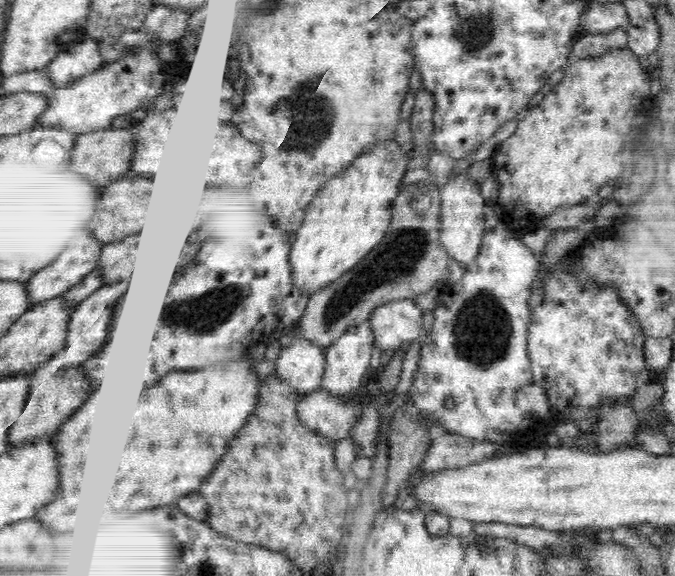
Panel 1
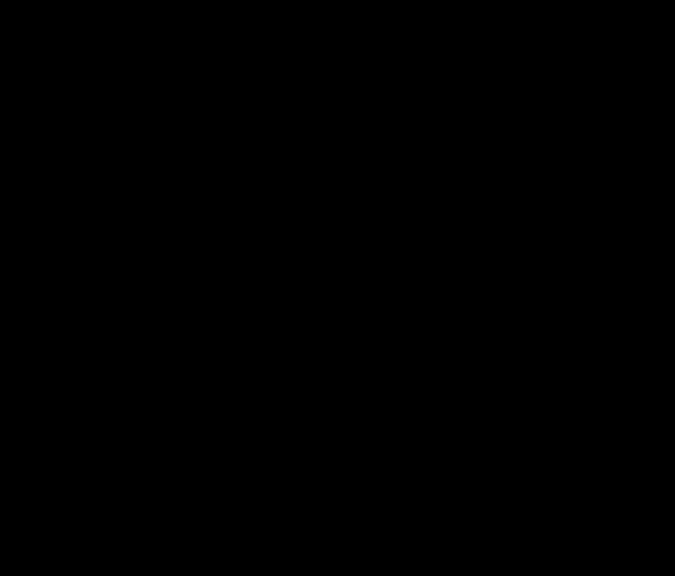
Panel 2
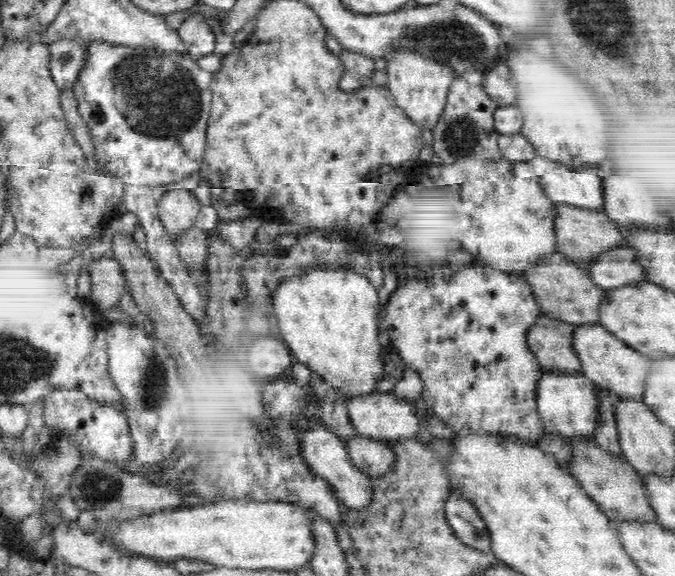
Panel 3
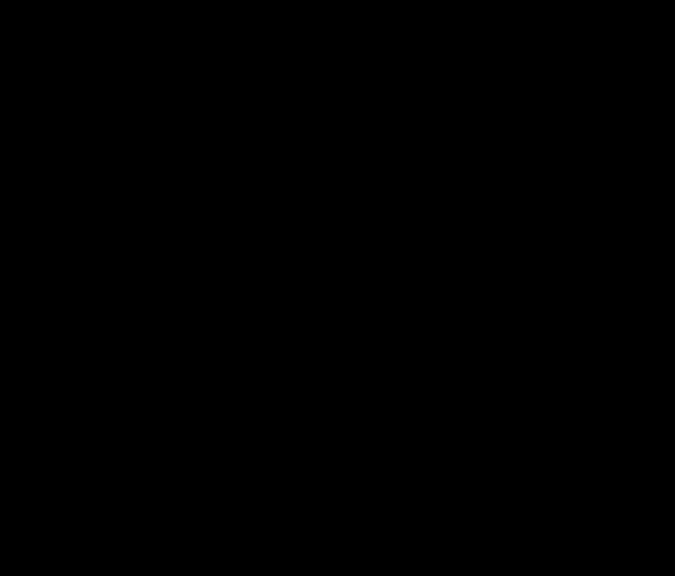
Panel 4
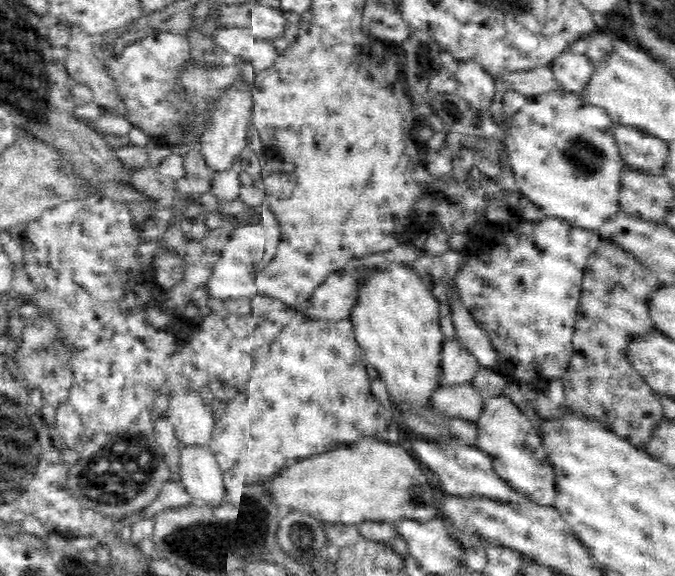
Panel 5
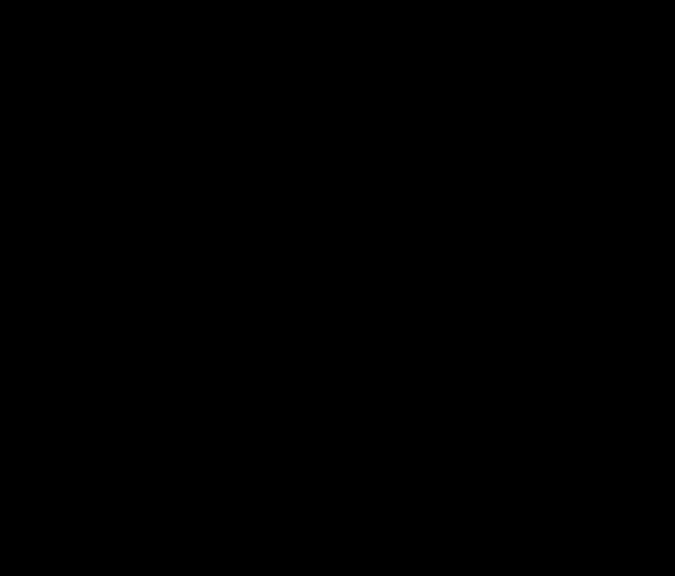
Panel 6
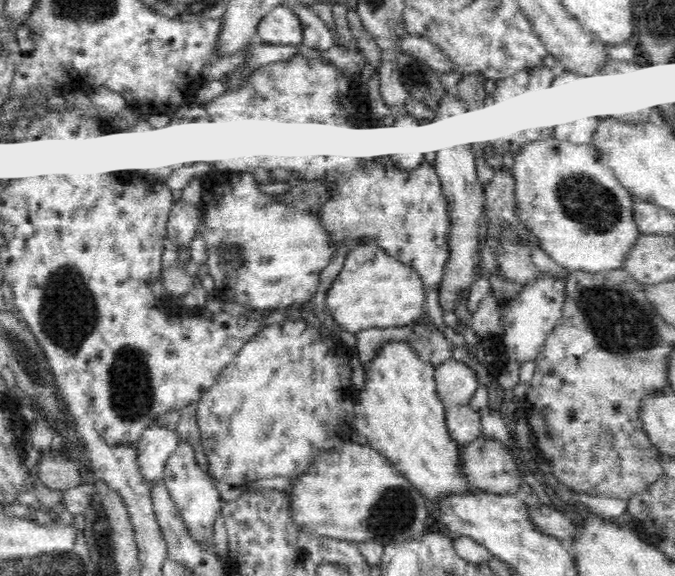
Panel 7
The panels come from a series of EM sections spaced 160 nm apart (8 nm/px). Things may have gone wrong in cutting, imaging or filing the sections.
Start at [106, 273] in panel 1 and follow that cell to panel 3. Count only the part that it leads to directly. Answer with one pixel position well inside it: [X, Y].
[553, 340]

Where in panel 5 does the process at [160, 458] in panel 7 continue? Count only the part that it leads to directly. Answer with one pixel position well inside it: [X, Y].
[193, 422]

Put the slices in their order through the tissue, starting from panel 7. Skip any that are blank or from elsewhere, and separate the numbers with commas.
7, 5, 3, 1

